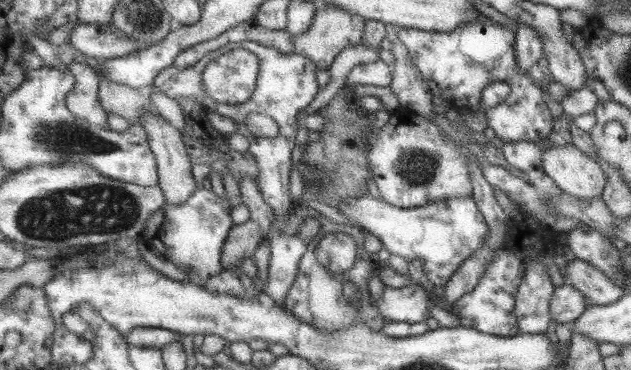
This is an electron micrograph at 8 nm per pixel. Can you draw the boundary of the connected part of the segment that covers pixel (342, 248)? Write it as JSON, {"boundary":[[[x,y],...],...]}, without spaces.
{"boundary":[[[342,232],[329,233],[321,239],[315,258],[332,273],[342,273],[353,268],[356,261],[356,242]]]}

